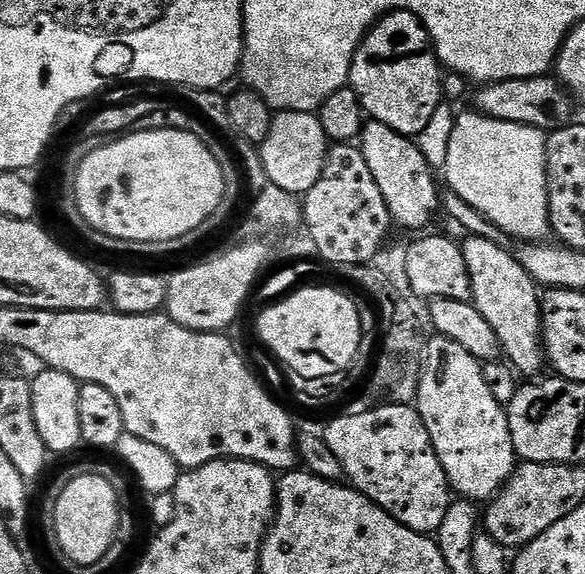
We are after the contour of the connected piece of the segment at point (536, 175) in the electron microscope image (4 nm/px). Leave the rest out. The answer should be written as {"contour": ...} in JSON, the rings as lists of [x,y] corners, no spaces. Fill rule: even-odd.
{"contour":[[[499,122],[493,123],[492,140],[461,140],[461,138],[452,139],[449,146],[449,158],[446,167],[446,174],[448,174],[448,185],[454,194],[458,194],[458,198],[462,198],[462,202],[470,202],[470,206],[474,206],[474,210],[478,210],[478,214],[490,221],[494,226],[498,226],[498,230],[504,232],[505,237],[512,236],[516,242],[544,242],[547,236],[552,232],[552,223],[548,221],[548,175],[546,174],[546,146],[544,141],[546,139],[545,133],[538,128],[531,128],[525,124],[501,124]]]}

